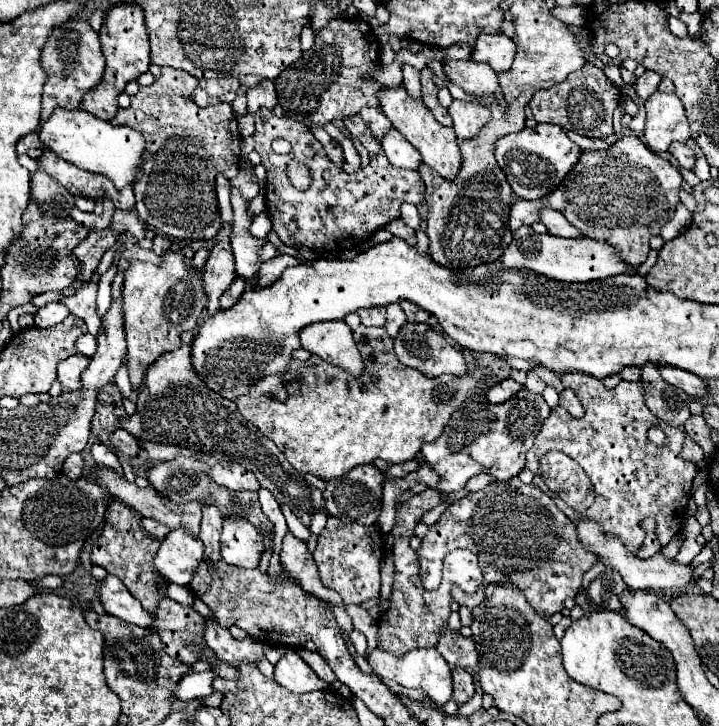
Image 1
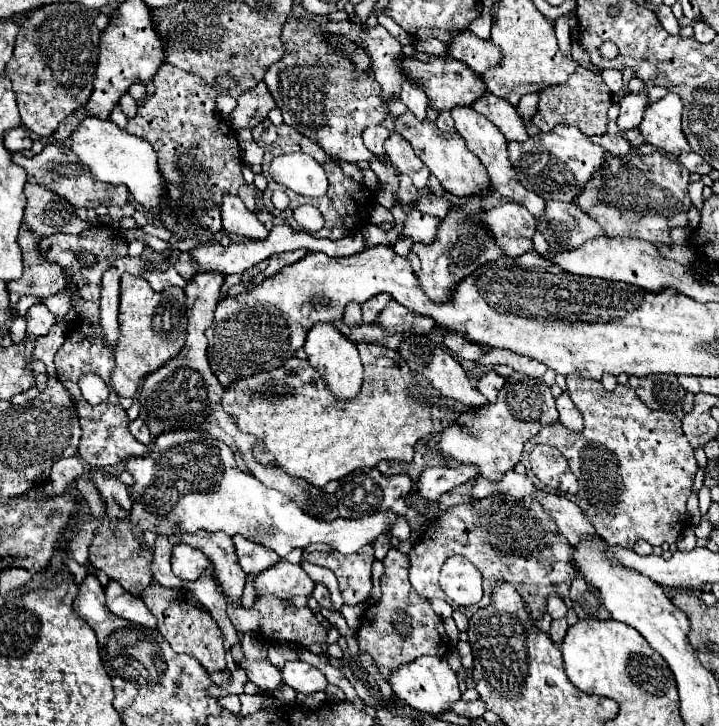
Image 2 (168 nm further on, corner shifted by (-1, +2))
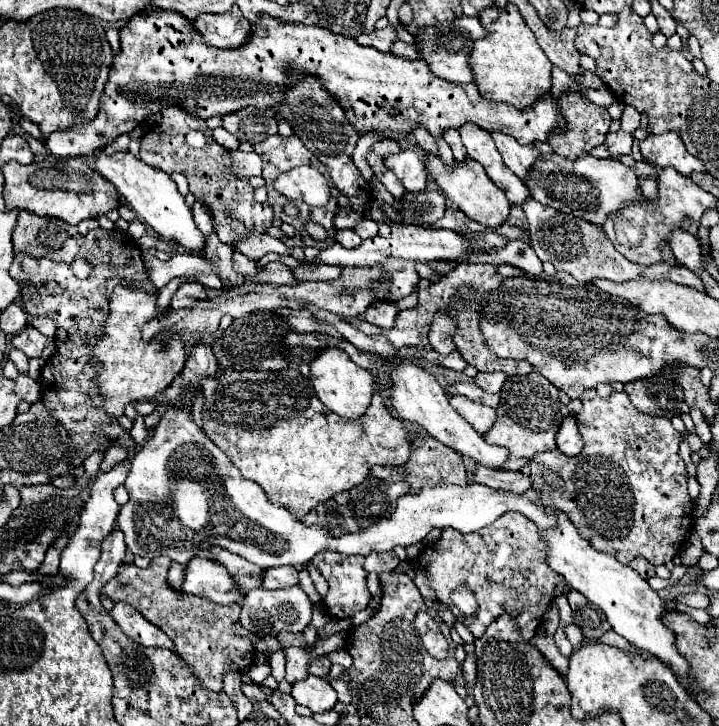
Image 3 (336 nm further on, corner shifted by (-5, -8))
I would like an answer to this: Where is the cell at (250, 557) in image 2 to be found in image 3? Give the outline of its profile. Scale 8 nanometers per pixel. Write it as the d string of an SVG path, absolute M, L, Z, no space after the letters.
M271 567L263 575L265 589L287 589L299 585L299 573L293 567Z

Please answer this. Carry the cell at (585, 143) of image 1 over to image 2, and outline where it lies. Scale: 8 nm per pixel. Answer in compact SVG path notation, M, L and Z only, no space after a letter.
M601 135L601 137L591 137L591 141L595 141L595 145L607 149L613 155L625 155L627 151L631 151L631 145L621 137L621 135Z

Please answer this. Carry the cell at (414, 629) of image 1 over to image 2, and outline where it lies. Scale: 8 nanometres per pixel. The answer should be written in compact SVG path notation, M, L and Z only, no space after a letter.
M397 549L389 551L383 559L385 573L381 577L381 601L369 607L363 615L363 623L357 631L359 649L367 651L377 663L383 677L403 663L409 663L421 655L439 655L439 649L447 649L449 639L443 637L445 629L439 625L441 617L435 615L431 603L415 593L409 583L409 557Z

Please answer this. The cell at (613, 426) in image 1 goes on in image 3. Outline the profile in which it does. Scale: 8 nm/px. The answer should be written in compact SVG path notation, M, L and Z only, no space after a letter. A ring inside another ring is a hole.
M587 389L581 395L583 409L577 415L577 427L583 437L583 451L577 457L567 457L561 451L547 451L535 455L529 461L533 487L539 489L541 503L553 505L567 513L579 535L585 537L593 549L605 551L627 565L633 557L641 555L653 565L669 563L685 545L693 529L693 501L687 493L687 467L679 455L681 433L673 429L665 417L651 417L637 411L625 393L613 391L609 399L601 399L595 389ZM543 469L557 473L563 479L563 487L547 487L543 481Z

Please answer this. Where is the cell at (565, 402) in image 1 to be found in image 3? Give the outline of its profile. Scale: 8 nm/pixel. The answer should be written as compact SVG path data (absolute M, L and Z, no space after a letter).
M569 415L563 419L563 425L557 433L557 449L565 453L567 457L575 457L583 449L583 441L579 439L579 429L575 423L575 417Z

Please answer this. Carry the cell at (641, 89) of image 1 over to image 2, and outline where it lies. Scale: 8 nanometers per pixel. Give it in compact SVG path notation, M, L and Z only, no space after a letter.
M647 89L643 91L637 91L637 93L629 93L621 99L619 107L621 107L621 113L619 113L619 119L617 119L617 125L621 131L627 131L631 127L637 127L645 115L645 109L647 109Z

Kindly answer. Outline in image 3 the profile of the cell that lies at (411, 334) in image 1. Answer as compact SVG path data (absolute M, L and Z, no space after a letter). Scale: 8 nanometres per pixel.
M453 395L453 397L449 397L449 401L451 401L451 405L455 407L455 411L457 411L463 419L467 419L467 421L471 423L471 427L473 427L479 435L485 435L485 433L493 427L495 417L497 417L495 409L491 409L491 407L487 407L487 405L473 403L473 401L469 401L467 397L461 397L461 395Z

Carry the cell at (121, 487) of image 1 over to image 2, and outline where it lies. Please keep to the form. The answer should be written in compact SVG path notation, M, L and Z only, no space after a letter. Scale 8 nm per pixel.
M175 527L173 541L181 541L195 549L201 549L213 561L217 579L221 581L223 591L229 597L229 601L231 603L239 601L239 597L243 595L243 587L245 587L245 573L237 565L233 541L229 535L225 535L221 531L213 533L213 531L205 531L205 529L187 533L187 531Z

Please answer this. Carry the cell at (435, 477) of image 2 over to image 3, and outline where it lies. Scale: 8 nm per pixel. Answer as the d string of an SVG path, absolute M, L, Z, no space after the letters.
M485 467L475 469L475 481L491 489L503 489L513 493L525 493L533 485L531 477L523 475L521 471L487 471Z

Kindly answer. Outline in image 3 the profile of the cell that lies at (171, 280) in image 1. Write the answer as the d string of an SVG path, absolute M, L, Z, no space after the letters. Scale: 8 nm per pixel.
M117 285L113 289L111 301L109 301L109 315L107 315L107 321L103 325L105 333L97 339L97 345L91 351L91 363L101 365L95 381L97 381L97 387L99 387L99 395L103 397L105 413L111 415L111 417L121 417L127 403L151 399L157 393L165 391L171 385L171 381L181 373L181 369L185 365L185 349L183 349L185 343L183 343L181 335L171 335L171 339L159 339L159 343L143 343L143 339L141 339L143 323L147 323L153 317L159 317L159 313L163 313L163 311L157 309L155 299L157 299L155 295L149 295L145 291L131 291L131 289L121 287L121 285Z

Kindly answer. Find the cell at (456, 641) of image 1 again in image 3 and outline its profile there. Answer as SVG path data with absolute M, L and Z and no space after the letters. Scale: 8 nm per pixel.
M467 655L467 659L463 661L461 665L461 671L463 671L463 677L467 681L467 685L473 685L475 683L475 673L477 673L477 665L475 665L475 655Z

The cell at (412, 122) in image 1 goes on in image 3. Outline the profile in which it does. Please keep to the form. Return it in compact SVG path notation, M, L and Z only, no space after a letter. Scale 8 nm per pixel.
M421 153L421 159L425 161L429 173L437 181L437 185L443 189L443 193L451 199L451 203L459 211L463 211L469 219L473 219L473 221L477 221L477 223L481 223L485 227L491 227L491 229L499 227L499 225L503 225L507 221L511 203L507 201L505 193L485 175L485 171L483 171L483 167L479 163L475 163L473 159L465 159L463 163L455 163L453 169L449 171L439 157Z

